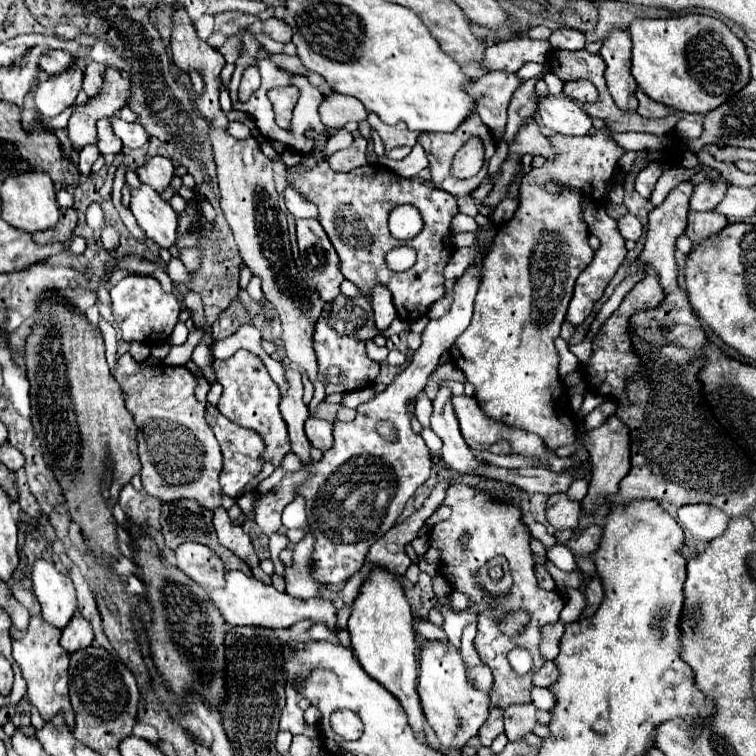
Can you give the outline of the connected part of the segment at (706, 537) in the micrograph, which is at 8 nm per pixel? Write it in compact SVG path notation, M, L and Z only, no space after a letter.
M693 503L693 505L683 505L679 509L677 521L683 529L687 529L691 533L691 537L695 541L709 543L711 539L719 537L727 529L729 517L713 505Z

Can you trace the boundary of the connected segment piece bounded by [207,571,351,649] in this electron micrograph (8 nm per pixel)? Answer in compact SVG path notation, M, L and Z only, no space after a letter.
M241 571L225 573L227 585L223 589L207 589L207 595L215 601L217 609L223 613L223 619L233 627L267 627L267 629L289 629L299 621L309 619L311 623L323 623L345 647L351 649L351 639L347 629L337 629L337 611L329 599L313 597L313 599L295 599L289 593L279 593L273 585L265 585Z

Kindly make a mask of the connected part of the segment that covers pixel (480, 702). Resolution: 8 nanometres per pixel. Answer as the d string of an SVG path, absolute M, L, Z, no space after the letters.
M425 643L421 655L419 655L419 699L423 705L423 713L431 729L435 731L437 739L441 741L443 747L447 749L463 749L465 743L477 735L481 725L487 721L489 713L489 695L483 691L473 689L467 683L467 671L461 661L459 649L455 649L451 643Z

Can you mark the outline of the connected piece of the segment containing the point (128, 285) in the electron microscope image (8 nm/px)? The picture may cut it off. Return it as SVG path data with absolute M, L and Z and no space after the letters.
M127 275L111 289L111 311L119 321L123 341L139 341L147 345L165 343L179 321L181 301L173 293L165 293L157 279L143 275Z

